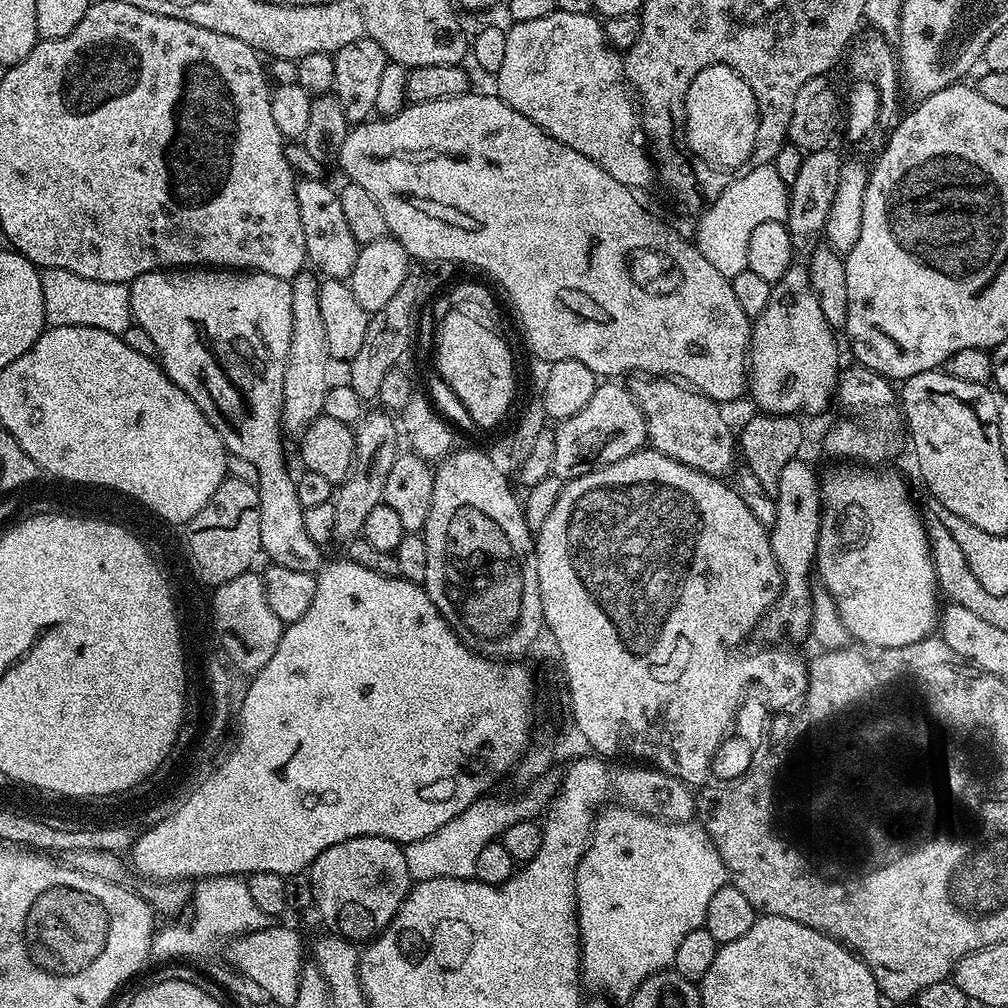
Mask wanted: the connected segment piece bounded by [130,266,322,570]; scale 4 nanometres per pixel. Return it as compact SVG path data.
M196 266L191 270L157 270L155 272L147 272L146 274L142 274L137 280L131 281L130 284L130 306L132 307L132 318L135 327L146 330L146 334L150 334L150 338L154 338L156 356L164 373L192 399L198 406L198 410L202 410L202 414L212 423L214 430L218 430L225 449L235 459L237 456L238 459L252 464L253 470L256 471L254 483L258 490L258 498L260 499L261 549L265 553L269 552L272 555L271 559L279 562L282 566L308 570L313 567L311 564L319 562L322 548L321 545L313 542L310 534L306 534L306 526L304 525L305 508L298 502L293 473L288 473L288 464L284 461L285 437L282 435L282 425L280 422L280 415L282 414L282 378L284 377L284 367L286 366L286 354L290 354L290 330L292 329L291 297L291 283L282 278L274 278L274 274L253 272L251 270L209 270L204 266Z

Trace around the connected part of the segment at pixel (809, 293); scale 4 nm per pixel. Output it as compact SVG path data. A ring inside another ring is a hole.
M794 266L772 286L770 302L752 320L752 342L748 345L750 396L761 413L796 416L800 412L824 412L838 392L842 371L837 333L826 322L822 306L810 287L808 269Z

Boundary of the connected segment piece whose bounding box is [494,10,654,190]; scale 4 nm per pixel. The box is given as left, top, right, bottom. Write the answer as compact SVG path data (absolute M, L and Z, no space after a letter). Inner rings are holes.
M557 10L546 14L546 18L534 18L534 22L515 22L511 27L506 31L506 59L502 61L500 69L494 73L497 88L495 91L500 99L506 101L514 110L518 110L518 114L530 118L530 122L537 124L546 134L550 134L558 142L570 146L570 150L578 150L578 154L586 154L586 158L598 162L598 166L602 166L602 170L606 170L606 174L610 174L610 178L618 178L618 182L622 182L622 186L641 190L640 188L646 187L651 182L652 176L654 180L654 160L648 157L648 152L644 149L644 140L646 144L645 129L641 125L640 128L636 125L638 108L634 103L633 93L624 78L624 62L621 53L609 45L608 38L604 34L603 23L592 14L566 14Z

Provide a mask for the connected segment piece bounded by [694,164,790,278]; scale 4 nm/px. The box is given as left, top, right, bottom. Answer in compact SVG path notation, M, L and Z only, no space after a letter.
M771 164L758 165L749 167L747 170L741 171L741 175L737 178L729 179L726 190L722 190L718 194L716 200L711 201L703 209L704 217L700 220L700 225L696 228L696 236L694 235L694 243L696 248L702 254L702 258L706 258L706 262L710 262L710 266L714 266L714 270L718 270L718 274L729 278L742 274L742 270L748 268L746 262L746 246L750 242L750 233L756 229L762 222L785 222L788 218L788 201L790 199L789 185L782 182L782 178L778 178L778 172L774 170Z

